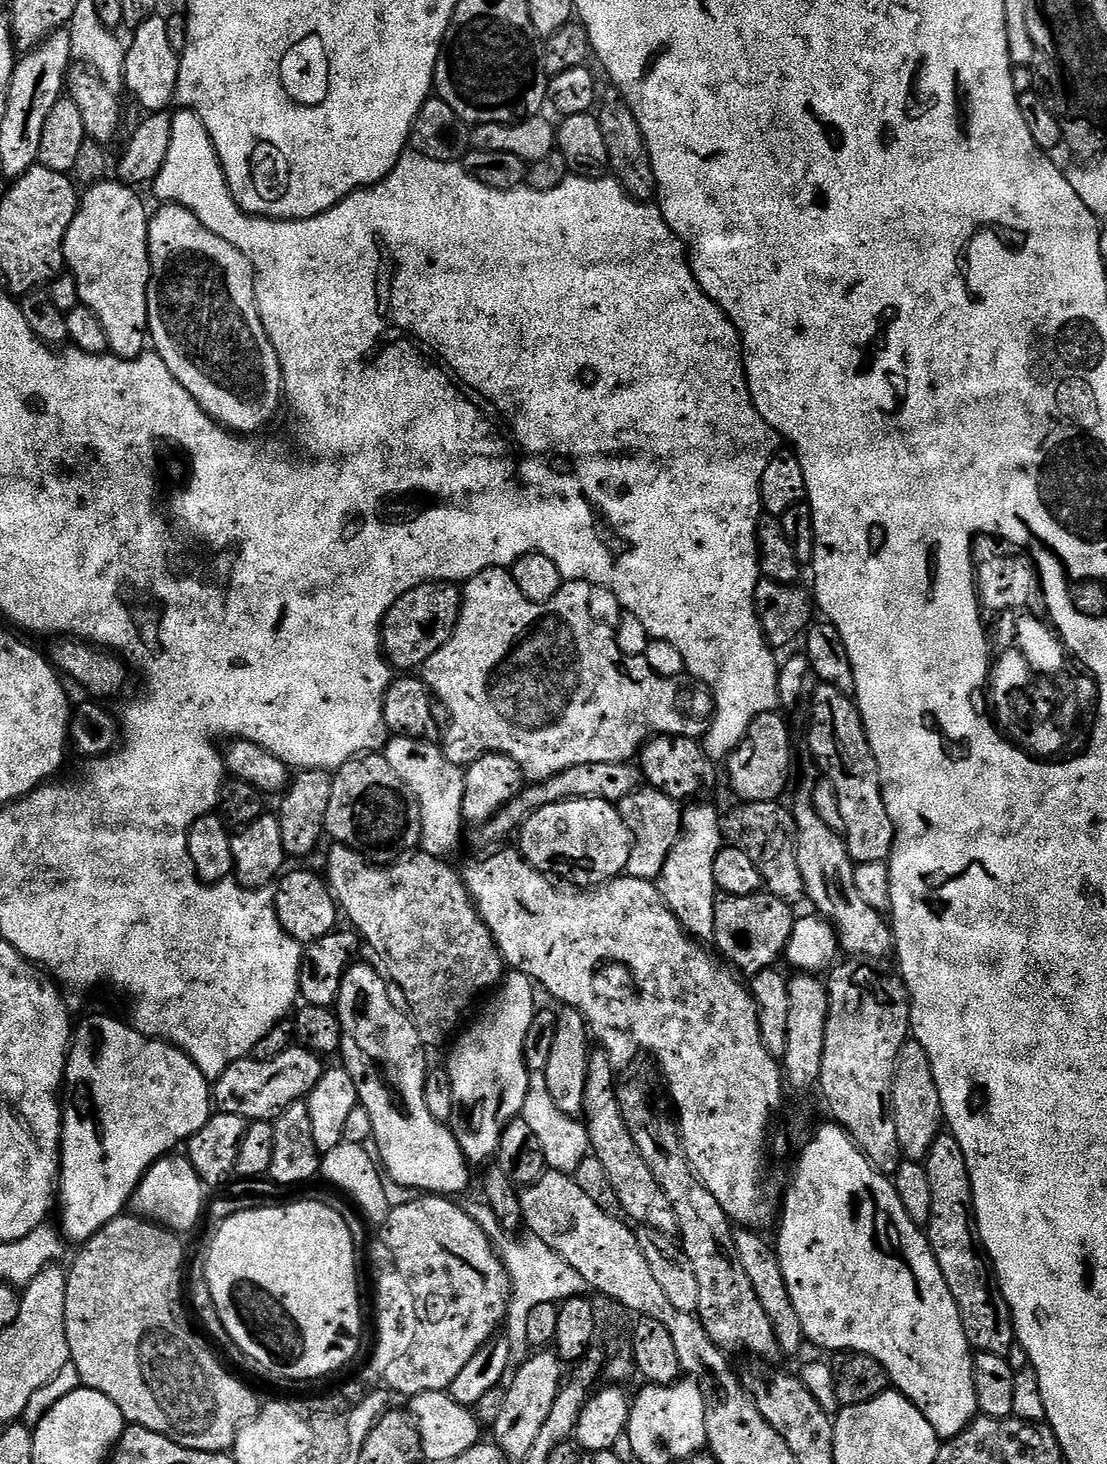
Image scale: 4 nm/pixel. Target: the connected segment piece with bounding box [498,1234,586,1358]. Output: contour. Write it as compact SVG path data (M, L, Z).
M531 1234L525 1235L520 1248L500 1248L498 1255L508 1272L508 1279L512 1281L512 1294L508 1301L506 1317L506 1339L513 1357L524 1358L529 1355L530 1345L527 1340L527 1319L534 1306L543 1303L556 1304L570 1299L571 1296L585 1295L586 1285L582 1274L574 1270L561 1256L546 1242L542 1242Z

